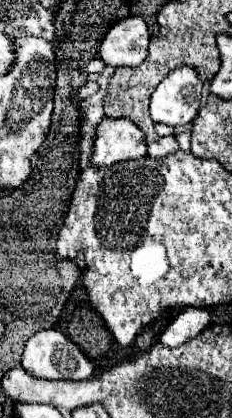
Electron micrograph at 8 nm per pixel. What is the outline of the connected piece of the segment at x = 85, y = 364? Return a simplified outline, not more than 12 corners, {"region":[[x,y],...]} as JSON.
{"region":[[58,329],[26,341],[22,367],[32,377],[80,381],[94,371]]}

